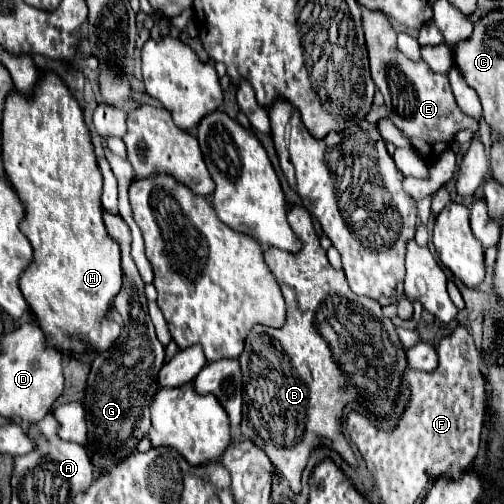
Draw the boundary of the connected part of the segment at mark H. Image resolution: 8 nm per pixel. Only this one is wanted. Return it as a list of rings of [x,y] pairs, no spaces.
[[[46,73],[40,77],[34,93],[34,97],[12,93],[2,117],[2,161],[10,183],[26,203],[26,217],[22,219],[20,229],[34,251],[28,271],[20,277],[20,291],[36,315],[36,323],[44,331],[48,347],[54,347],[64,355],[100,353],[116,343],[122,331],[108,319],[112,299],[122,287],[122,269],[118,243],[108,235],[102,219],[102,173],[96,165],[82,111],[66,85],[54,73]]]

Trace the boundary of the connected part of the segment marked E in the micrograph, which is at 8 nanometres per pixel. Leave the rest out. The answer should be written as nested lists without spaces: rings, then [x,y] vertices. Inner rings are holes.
[[[364,9],[362,17],[372,81],[384,95],[388,119],[408,137],[412,147],[426,163],[434,163],[460,129],[476,133],[478,121],[458,107],[448,81],[448,73],[434,73],[424,61],[412,63],[396,49],[396,31],[390,27],[384,13]]]

